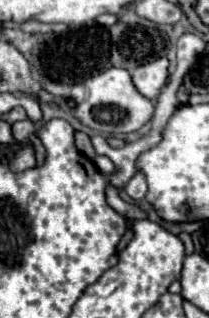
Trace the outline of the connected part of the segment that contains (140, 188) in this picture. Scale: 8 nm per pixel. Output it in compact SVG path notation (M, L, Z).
M137 171L137 175L127 183L125 187L127 195L133 199L133 201L141 201L147 193L147 183L145 183L145 177L141 175L141 171Z

